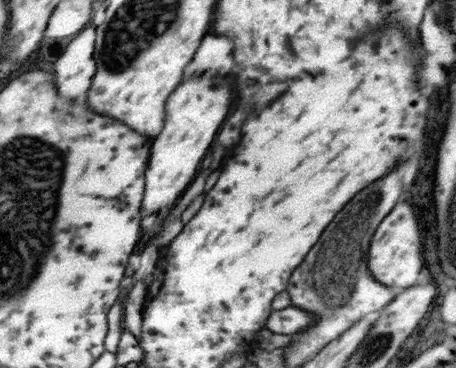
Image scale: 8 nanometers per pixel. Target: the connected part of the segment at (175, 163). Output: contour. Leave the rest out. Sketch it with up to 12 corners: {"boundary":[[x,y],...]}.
{"boundary":[[185,79],[153,139],[143,217],[193,179],[225,113],[225,79]]}

